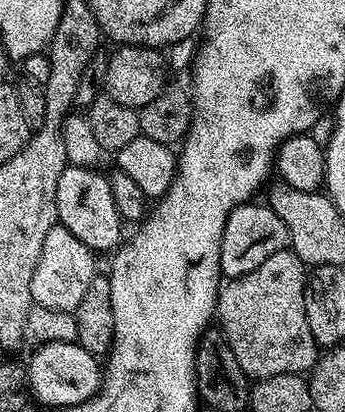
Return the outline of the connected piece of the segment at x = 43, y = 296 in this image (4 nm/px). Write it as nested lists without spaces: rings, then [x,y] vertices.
[[[56,223],[50,234],[46,234],[46,242],[42,242],[42,258],[38,258],[38,266],[30,282],[32,303],[50,306],[50,310],[75,313],[85,297],[90,280],[98,273],[95,259],[97,257],[92,249],[78,242],[78,238],[74,238],[74,234],[70,234],[63,224]]]

